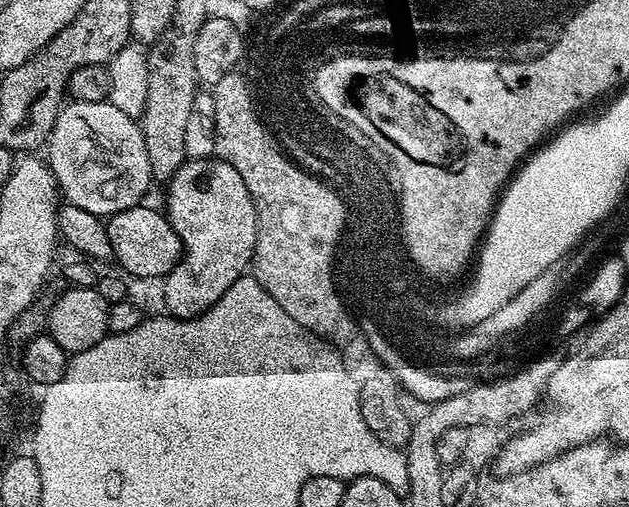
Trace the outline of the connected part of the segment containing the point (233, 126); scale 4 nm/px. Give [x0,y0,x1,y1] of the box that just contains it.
[212,72,360,353]

